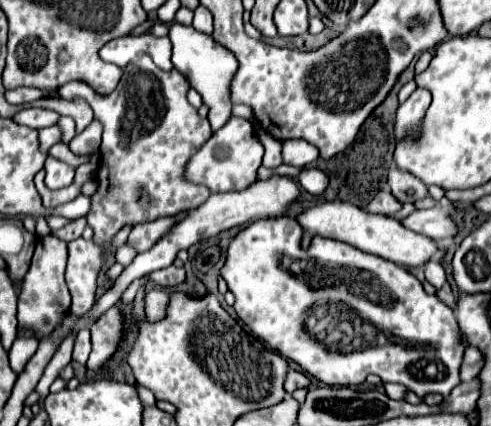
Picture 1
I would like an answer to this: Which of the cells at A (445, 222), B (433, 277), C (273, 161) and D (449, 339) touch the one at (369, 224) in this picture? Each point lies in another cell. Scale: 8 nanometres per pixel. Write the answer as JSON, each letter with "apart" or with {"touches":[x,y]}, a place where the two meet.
{"A":{"touches":[417,232]},"B":{"touches":[430,260]},"C":"apart","D":{"touches":[344,242]}}

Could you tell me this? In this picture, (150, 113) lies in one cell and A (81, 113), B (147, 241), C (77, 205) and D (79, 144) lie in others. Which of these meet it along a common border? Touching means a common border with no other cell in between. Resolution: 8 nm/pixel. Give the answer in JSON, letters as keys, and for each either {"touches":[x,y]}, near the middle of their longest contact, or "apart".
{"A":{"touches":[84,101]},"B":{"touches":[155,219]},"C":{"touches":[90,206]},"D":{"touches":[100,134]}}

